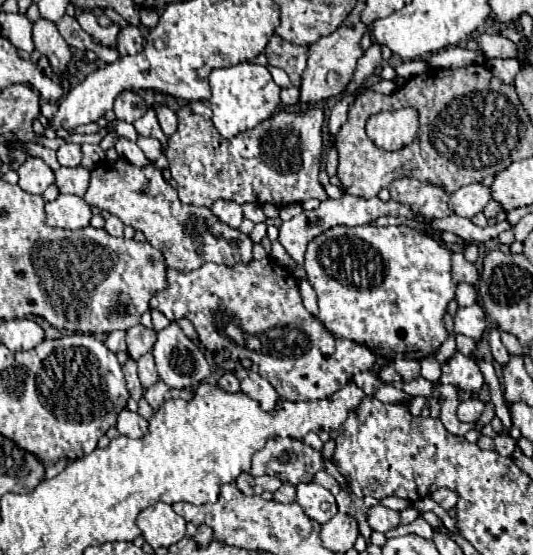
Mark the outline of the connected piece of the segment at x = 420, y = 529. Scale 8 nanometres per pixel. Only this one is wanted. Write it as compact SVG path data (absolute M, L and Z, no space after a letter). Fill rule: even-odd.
M417 517L413 523L409 523L409 525L401 525L401 527L395 527L395 529L385 533L385 536L387 539L390 539L397 537L397 535L407 535L407 533L415 533L415 535L419 535L419 537L431 539L431 535L433 535L433 527L431 527L423 517Z

